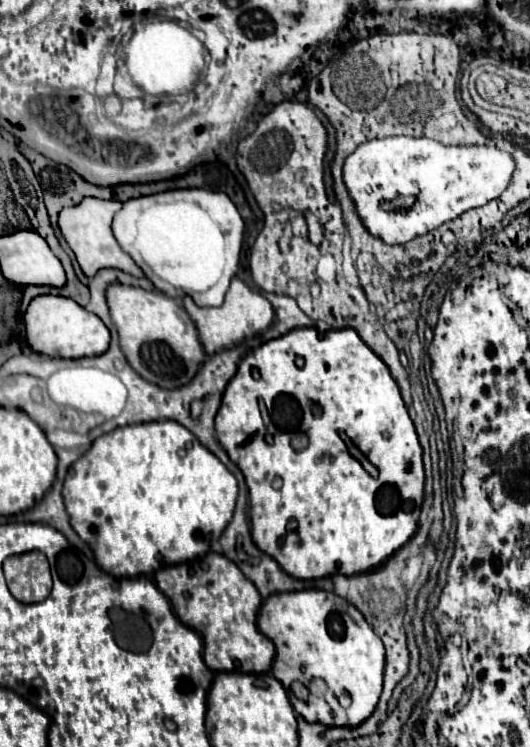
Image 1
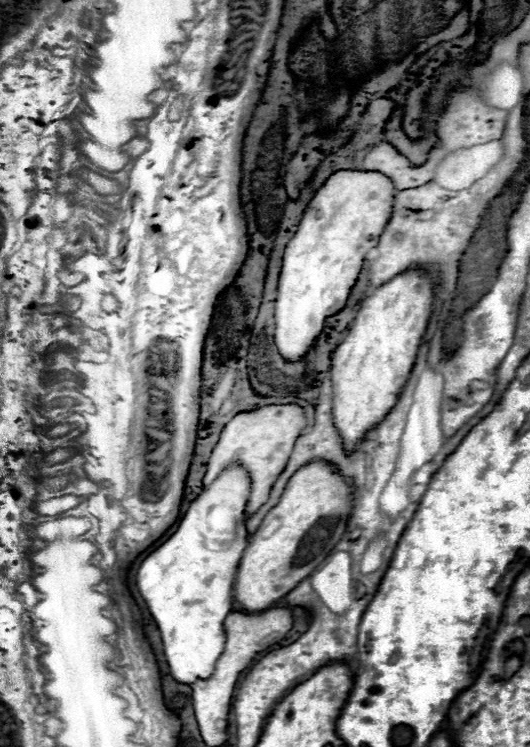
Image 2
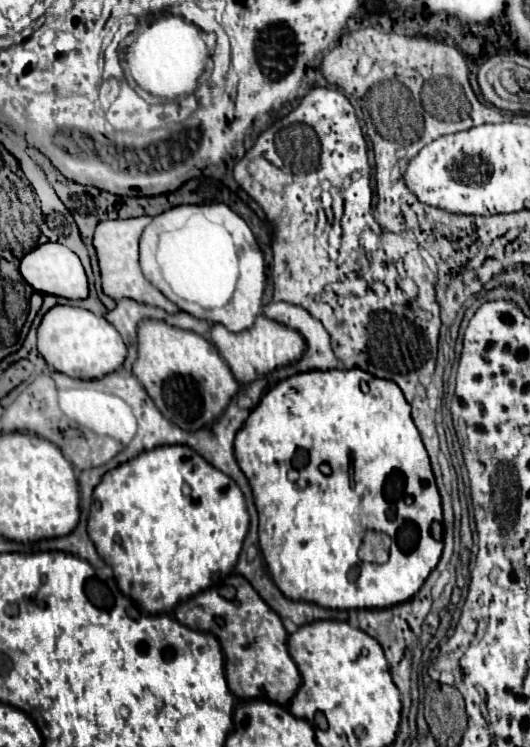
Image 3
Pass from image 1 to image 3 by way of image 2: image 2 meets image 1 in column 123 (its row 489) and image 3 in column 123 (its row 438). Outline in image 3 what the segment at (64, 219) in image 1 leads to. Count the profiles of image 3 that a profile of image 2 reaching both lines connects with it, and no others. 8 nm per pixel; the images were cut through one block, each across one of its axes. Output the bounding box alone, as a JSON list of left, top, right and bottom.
[94,216,178,314]

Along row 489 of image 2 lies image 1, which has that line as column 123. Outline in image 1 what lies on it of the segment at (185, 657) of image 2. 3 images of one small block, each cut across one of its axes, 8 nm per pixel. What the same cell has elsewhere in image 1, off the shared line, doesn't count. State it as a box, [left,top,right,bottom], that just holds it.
[112,190,244,306]

